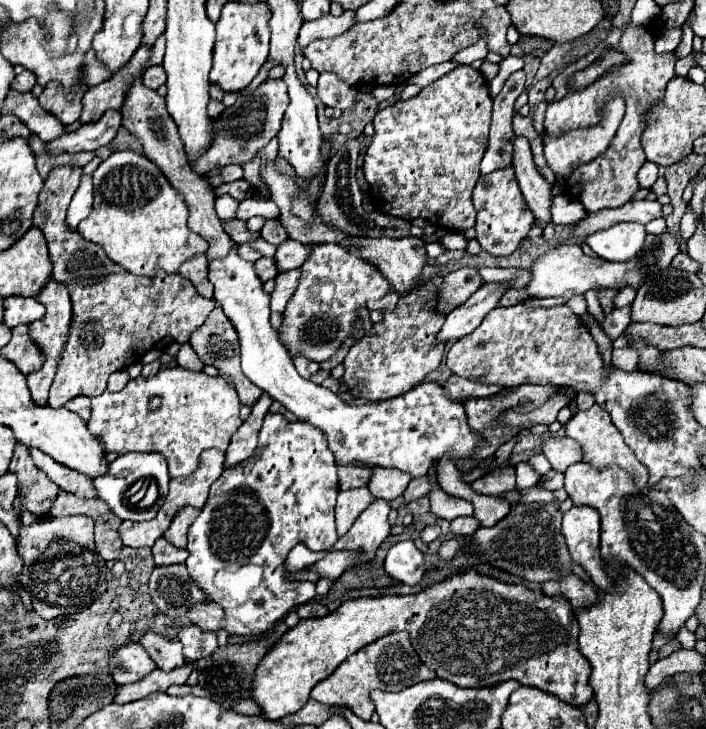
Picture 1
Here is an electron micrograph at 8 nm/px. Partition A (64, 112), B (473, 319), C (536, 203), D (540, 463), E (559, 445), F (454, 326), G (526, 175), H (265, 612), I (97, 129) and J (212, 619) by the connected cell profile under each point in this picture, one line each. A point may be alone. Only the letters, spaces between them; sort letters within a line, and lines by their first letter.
A
B F
C G
D
E
H
I
J

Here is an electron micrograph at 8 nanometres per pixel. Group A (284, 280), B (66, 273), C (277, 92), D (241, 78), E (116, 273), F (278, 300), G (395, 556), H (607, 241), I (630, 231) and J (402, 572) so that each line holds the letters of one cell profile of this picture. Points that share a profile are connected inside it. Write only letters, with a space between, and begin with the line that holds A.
A F
B E
C
D
G J
H I

